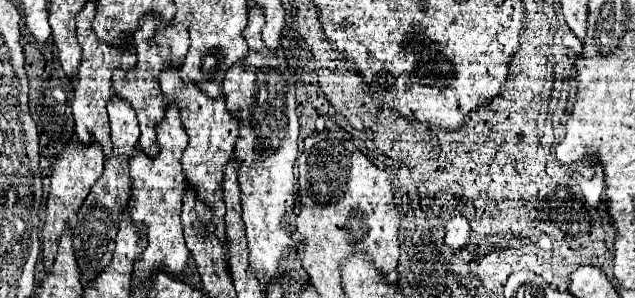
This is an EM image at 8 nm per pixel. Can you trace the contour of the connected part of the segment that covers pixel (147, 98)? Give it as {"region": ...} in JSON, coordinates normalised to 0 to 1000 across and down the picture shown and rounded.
{"region":[[[228,54],[222,60],[213,114],[209,114],[209,148],[216,168],[216,221],[213,235],[178,235],[178,295],[187,329],[203,342],[216,383],[219,430],[222,430],[222,470],[219,497],[231,523],[247,523],[247,463],[244,463],[244,430],[260,389],[260,336],[250,295],[250,248],[263,228],[285,228],[294,161],[298,161],[298,107],[291,81],[257,81],[250,54]]]}

